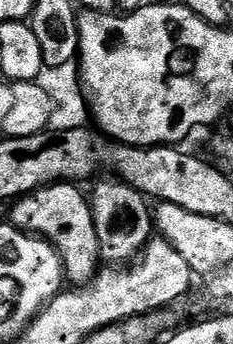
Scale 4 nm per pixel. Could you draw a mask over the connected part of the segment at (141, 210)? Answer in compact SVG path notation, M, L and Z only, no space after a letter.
M103 178L89 192L91 217L97 234L99 258L107 266L123 266L136 259L146 246L153 232L153 216L148 201L137 190L133 190L118 178Z

